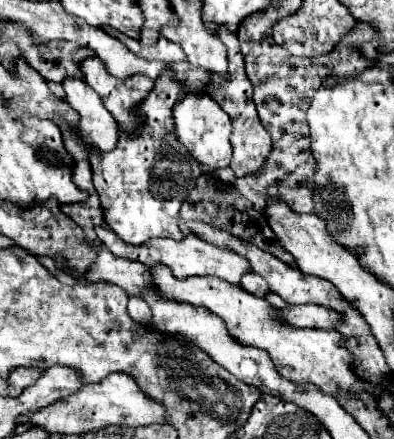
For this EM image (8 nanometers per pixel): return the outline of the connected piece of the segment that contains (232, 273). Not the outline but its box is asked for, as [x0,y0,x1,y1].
[97,228,251,284]

